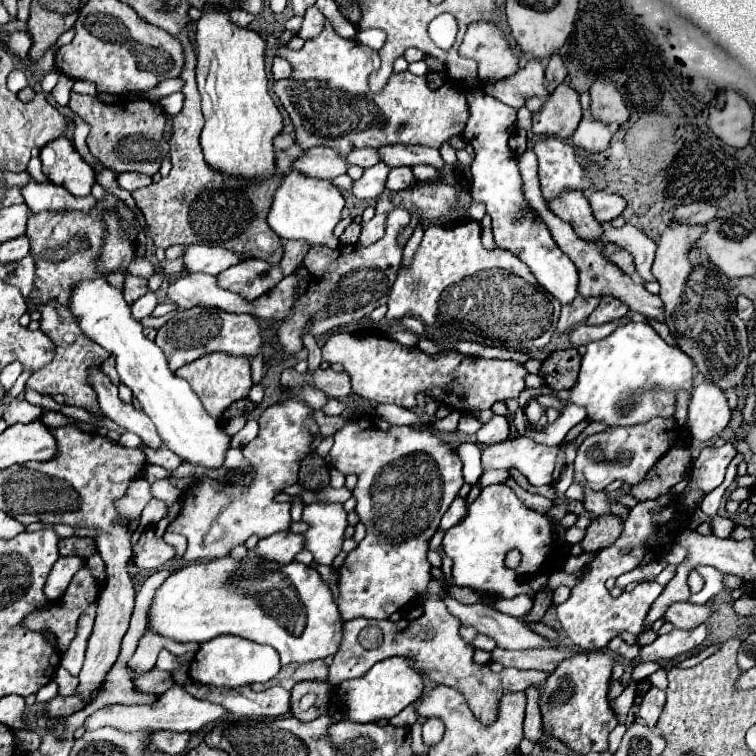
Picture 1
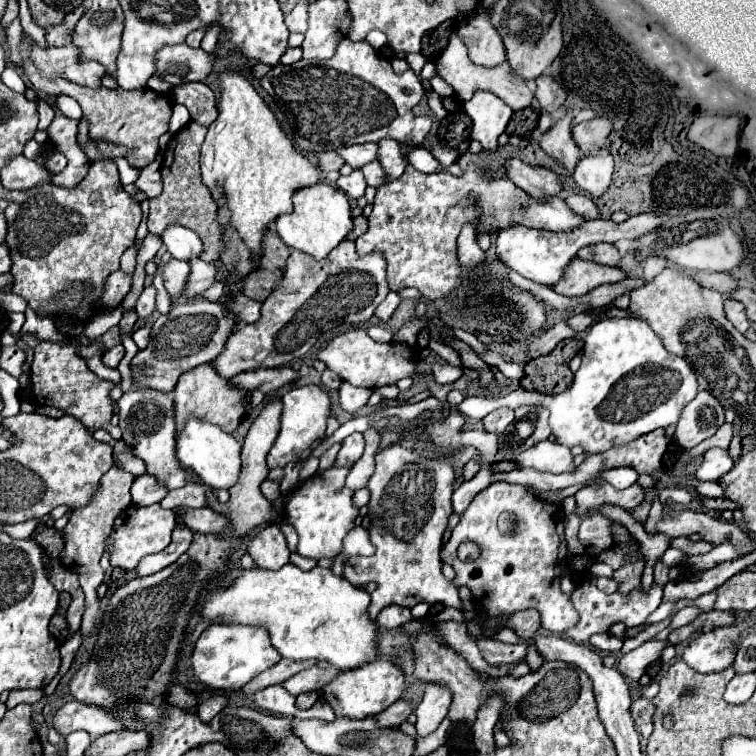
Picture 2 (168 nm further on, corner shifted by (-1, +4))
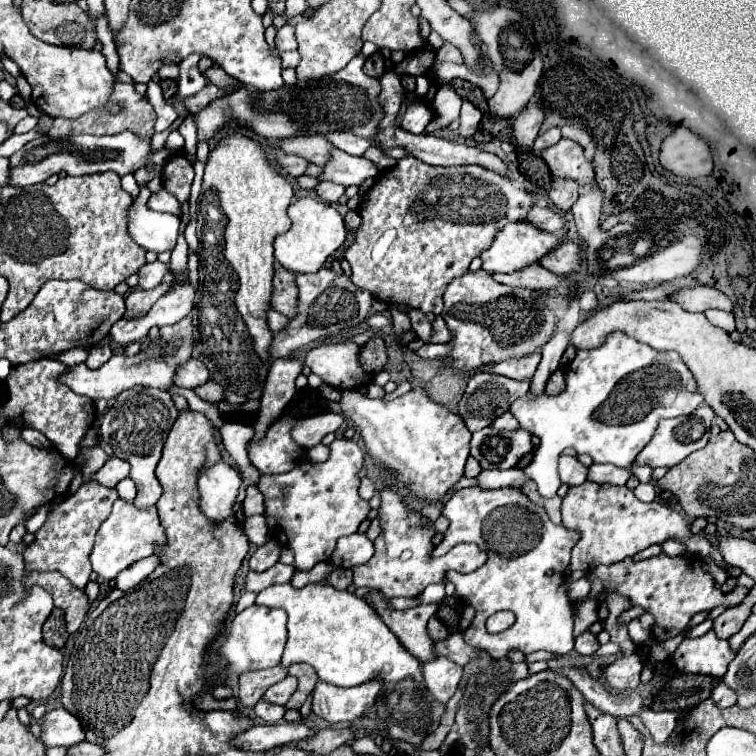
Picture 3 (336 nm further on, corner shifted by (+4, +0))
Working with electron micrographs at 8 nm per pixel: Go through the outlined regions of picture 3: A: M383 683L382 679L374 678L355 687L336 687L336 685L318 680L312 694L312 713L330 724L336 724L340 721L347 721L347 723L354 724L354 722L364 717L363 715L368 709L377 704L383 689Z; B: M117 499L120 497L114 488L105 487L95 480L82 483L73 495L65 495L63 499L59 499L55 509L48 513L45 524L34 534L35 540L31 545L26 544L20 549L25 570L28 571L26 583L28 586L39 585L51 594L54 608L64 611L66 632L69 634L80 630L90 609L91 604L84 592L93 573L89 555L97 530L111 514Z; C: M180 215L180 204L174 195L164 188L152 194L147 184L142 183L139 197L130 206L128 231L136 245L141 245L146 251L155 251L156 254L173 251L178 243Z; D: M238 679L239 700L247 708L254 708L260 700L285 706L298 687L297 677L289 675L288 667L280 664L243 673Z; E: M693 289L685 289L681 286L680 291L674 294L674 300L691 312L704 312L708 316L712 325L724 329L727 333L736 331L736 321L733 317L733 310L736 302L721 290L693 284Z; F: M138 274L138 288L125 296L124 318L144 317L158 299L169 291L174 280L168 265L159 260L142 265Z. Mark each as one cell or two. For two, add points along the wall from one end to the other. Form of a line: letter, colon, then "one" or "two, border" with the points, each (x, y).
A: one
B: two, border (28, 572), (30, 570), (58, 570), (72, 584), (83, 591)
C: two, border (152, 194), (146, 201), (146, 205), (149, 208), (179, 216)
D: two, border (289, 675), (275, 682), (262, 695), (262, 699)
E: two, border (703, 311), (708, 308), (719, 308), (732, 313)
F: two, border (169, 271), (163, 278), (163, 282), (156, 287), (150, 289), (138, 288)

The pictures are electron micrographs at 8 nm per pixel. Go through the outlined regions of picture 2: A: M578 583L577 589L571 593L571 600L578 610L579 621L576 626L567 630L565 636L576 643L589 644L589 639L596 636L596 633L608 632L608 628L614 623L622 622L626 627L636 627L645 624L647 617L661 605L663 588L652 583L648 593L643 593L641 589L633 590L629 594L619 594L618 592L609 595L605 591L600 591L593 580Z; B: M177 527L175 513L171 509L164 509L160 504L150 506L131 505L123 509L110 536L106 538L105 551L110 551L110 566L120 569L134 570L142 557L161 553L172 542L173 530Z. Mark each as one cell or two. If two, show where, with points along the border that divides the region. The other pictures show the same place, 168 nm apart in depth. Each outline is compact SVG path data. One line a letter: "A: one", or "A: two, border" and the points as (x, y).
A: one
B: one

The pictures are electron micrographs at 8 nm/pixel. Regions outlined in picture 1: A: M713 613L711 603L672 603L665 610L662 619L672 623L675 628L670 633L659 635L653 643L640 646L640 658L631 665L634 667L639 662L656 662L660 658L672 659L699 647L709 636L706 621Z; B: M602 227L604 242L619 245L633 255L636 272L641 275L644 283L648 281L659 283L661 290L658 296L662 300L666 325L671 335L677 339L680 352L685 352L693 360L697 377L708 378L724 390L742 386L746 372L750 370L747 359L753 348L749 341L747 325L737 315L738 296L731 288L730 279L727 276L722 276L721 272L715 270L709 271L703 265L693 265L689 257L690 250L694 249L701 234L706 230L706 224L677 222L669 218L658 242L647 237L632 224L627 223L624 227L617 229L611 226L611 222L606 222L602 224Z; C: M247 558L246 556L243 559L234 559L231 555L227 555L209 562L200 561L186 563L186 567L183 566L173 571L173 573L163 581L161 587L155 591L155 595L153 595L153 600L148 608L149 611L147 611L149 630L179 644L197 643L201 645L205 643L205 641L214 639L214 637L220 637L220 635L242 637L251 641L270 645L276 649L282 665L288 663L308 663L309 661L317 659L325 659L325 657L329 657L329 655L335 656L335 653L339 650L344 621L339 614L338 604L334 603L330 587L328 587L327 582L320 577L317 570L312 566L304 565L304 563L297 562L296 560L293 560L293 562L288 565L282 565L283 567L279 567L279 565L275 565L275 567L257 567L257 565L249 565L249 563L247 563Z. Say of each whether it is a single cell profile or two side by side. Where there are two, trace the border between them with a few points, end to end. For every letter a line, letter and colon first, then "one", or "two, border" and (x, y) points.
A: two, border (705, 623), (701, 622), (692, 629), (675, 628)
B: two, border (658, 242), (651, 268), (652, 274), (657, 280)
C: one

